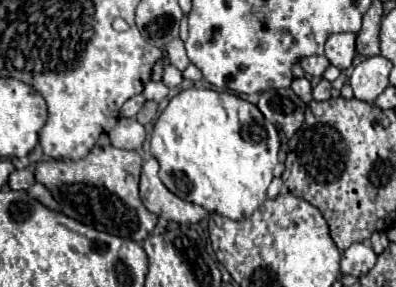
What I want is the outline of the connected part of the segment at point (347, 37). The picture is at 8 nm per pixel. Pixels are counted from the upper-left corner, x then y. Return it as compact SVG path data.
M333 34L325 44L325 54L331 64L335 64L339 70L345 70L355 60L355 34Z

